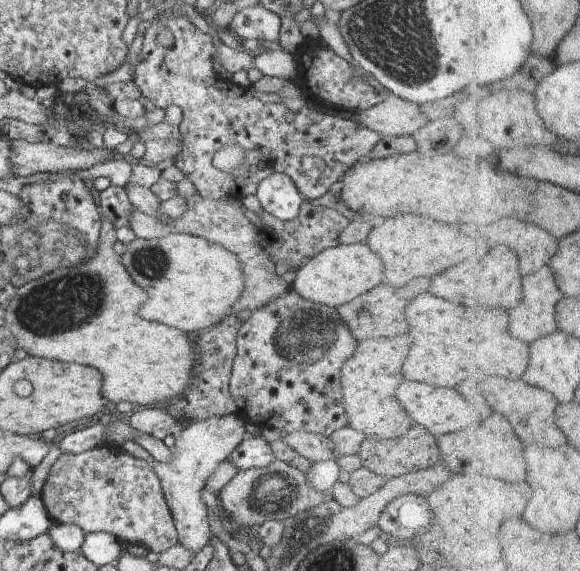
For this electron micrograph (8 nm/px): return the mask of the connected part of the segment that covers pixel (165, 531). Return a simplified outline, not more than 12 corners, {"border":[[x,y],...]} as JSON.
{"border":[[114,443],[62,453],[53,522],[157,553],[178,531],[152,465]]}

